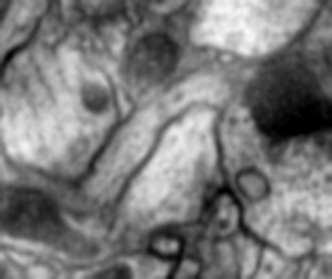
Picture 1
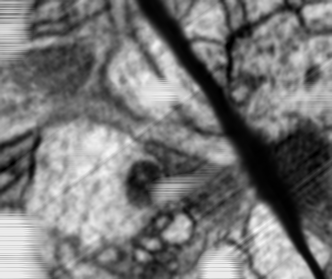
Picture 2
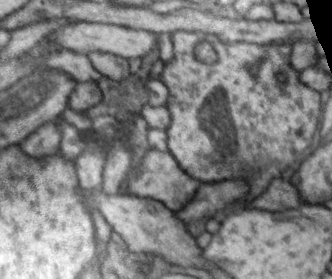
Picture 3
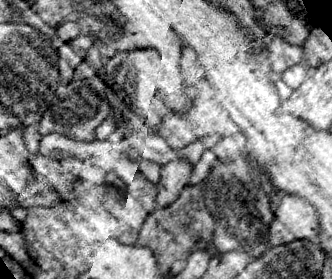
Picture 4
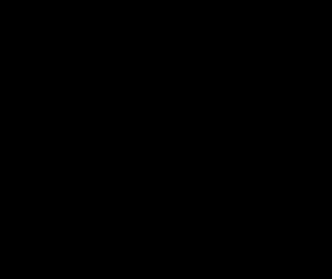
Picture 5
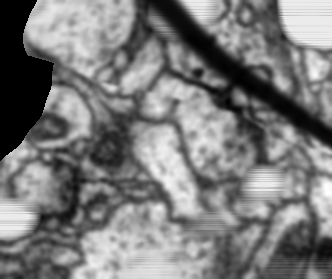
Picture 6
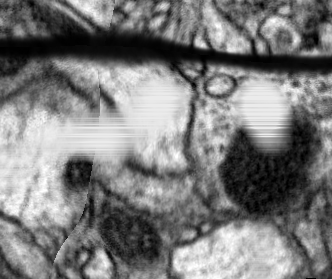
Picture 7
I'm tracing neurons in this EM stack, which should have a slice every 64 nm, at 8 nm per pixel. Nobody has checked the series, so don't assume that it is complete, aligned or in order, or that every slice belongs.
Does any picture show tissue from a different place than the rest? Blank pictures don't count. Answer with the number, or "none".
4

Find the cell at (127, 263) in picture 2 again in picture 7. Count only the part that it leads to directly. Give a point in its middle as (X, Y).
(50, 239)

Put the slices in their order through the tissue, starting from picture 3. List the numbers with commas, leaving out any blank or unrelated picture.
3, 6, 1, 7, 2

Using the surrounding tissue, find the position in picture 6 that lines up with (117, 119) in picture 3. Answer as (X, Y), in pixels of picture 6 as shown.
(260, 155)

